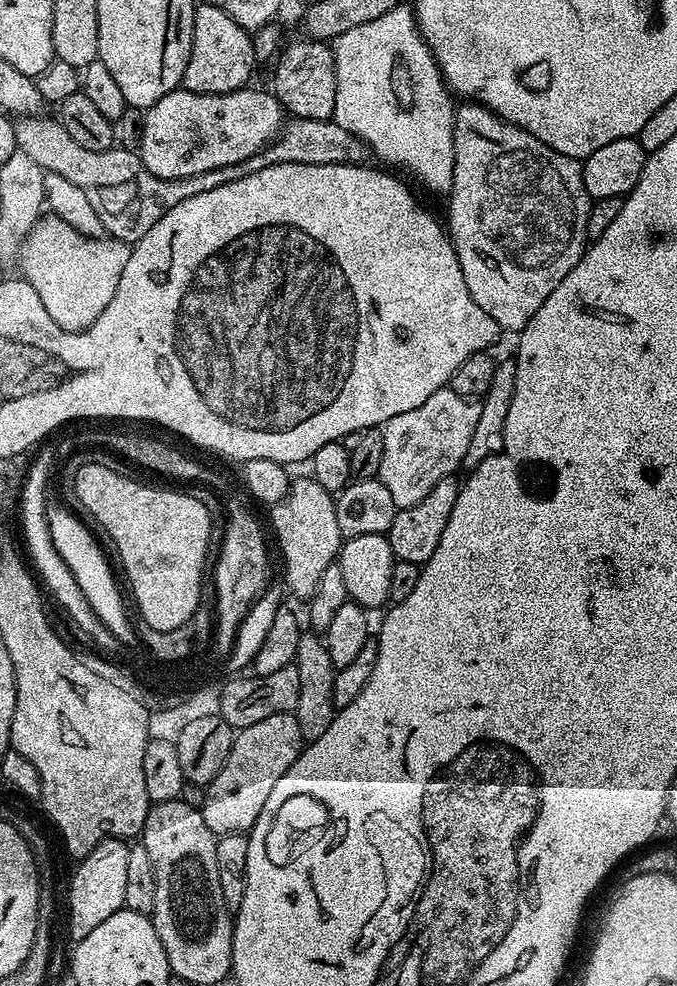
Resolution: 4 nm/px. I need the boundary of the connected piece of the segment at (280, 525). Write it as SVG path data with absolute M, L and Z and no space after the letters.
M311 475L301 480L293 479L288 485L288 494L277 504L271 505L272 528L284 555L284 580L287 591L293 592L301 602L312 599L318 590L318 582L326 566L337 563L342 537L338 530L338 514L333 493L323 489Z

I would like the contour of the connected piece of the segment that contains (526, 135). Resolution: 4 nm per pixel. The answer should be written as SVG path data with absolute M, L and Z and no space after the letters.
M464 102L464 104L455 109L456 121L454 122L454 182L452 191L447 193L448 200L448 220L446 219L446 231L452 237L452 245L458 254L458 262L462 266L462 278L466 278L466 286L470 290L470 298L498 322L498 326L505 333L513 332L519 334L524 331L530 318L538 314L538 306L554 294L554 286L574 270L576 263L580 261L584 254L586 241L588 240L588 210L590 207L590 197L586 186L584 185L584 173L582 171L581 161L570 158L566 154L558 154L550 146L546 146L534 134L522 130L516 124L503 120L496 113L491 112L485 104L475 102Z

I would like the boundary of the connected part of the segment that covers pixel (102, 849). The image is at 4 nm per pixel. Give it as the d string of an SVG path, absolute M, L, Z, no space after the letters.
M109 838L98 842L90 854L79 861L76 873L68 884L68 924L72 927L73 941L86 938L94 926L106 922L110 914L119 912L124 907L126 898L126 873L130 854L129 845L120 838Z

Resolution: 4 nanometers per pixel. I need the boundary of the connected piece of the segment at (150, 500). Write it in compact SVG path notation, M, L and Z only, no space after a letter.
M90 464L84 465L77 472L74 479L74 488L77 490L78 499L86 510L98 518L100 523L99 531L105 533L112 539L112 544L116 547L116 552L120 555L120 564L124 567L123 575L130 579L131 585L134 586L134 597L137 598L137 608L139 619L144 620L149 626L154 626L156 632L170 632L175 628L185 627L189 623L188 619L196 612L196 607L200 604L200 583L204 580L204 559L208 556L208 543L212 540L214 529L210 522L210 514L206 514L206 506L198 502L198 498L191 491L189 492L171 492L168 486L163 486L157 491L148 492L147 487L141 487L136 484L135 479L126 477L122 473L116 473L114 469L106 465Z

